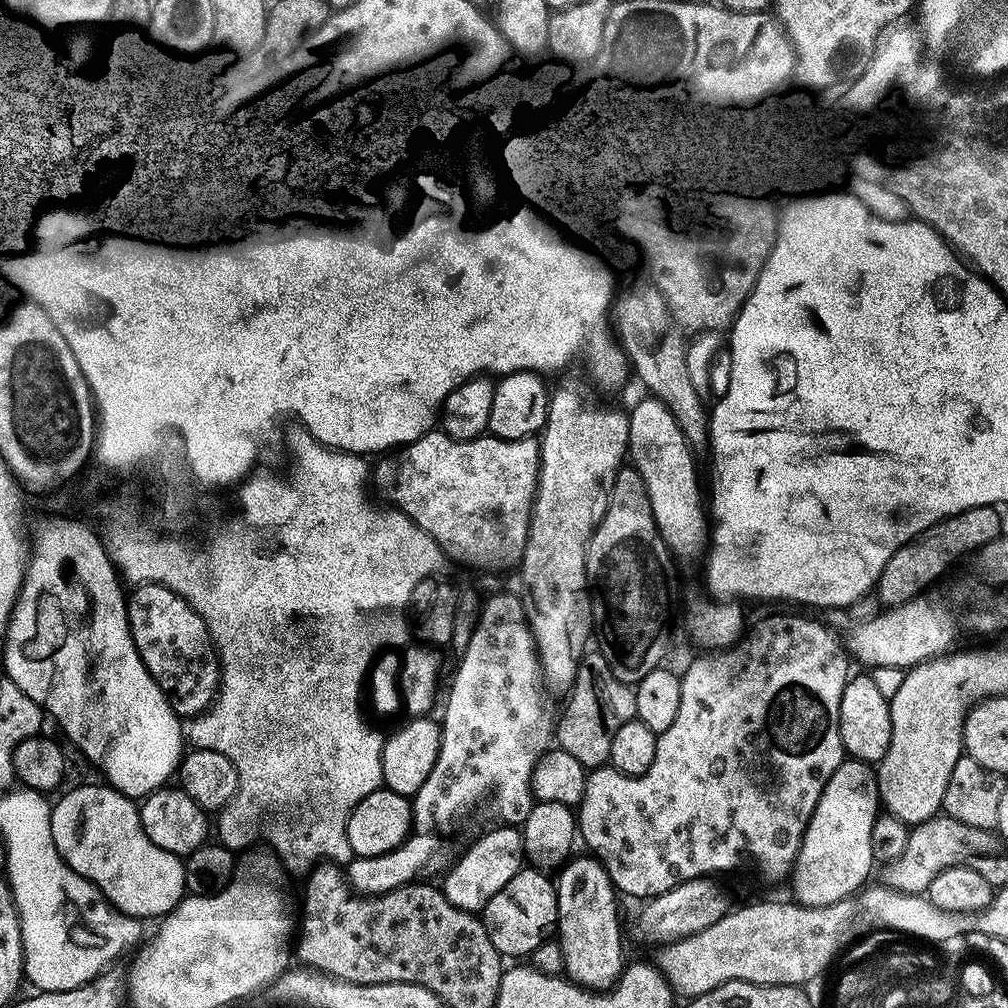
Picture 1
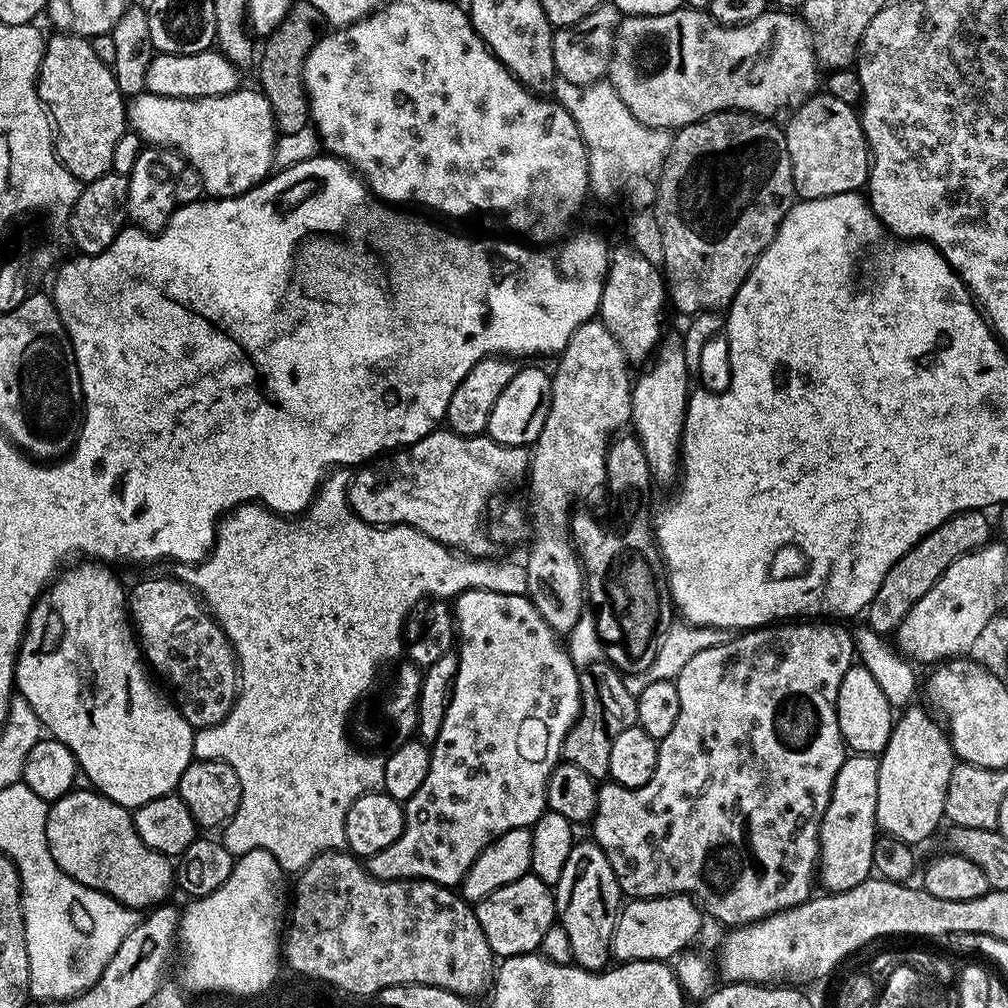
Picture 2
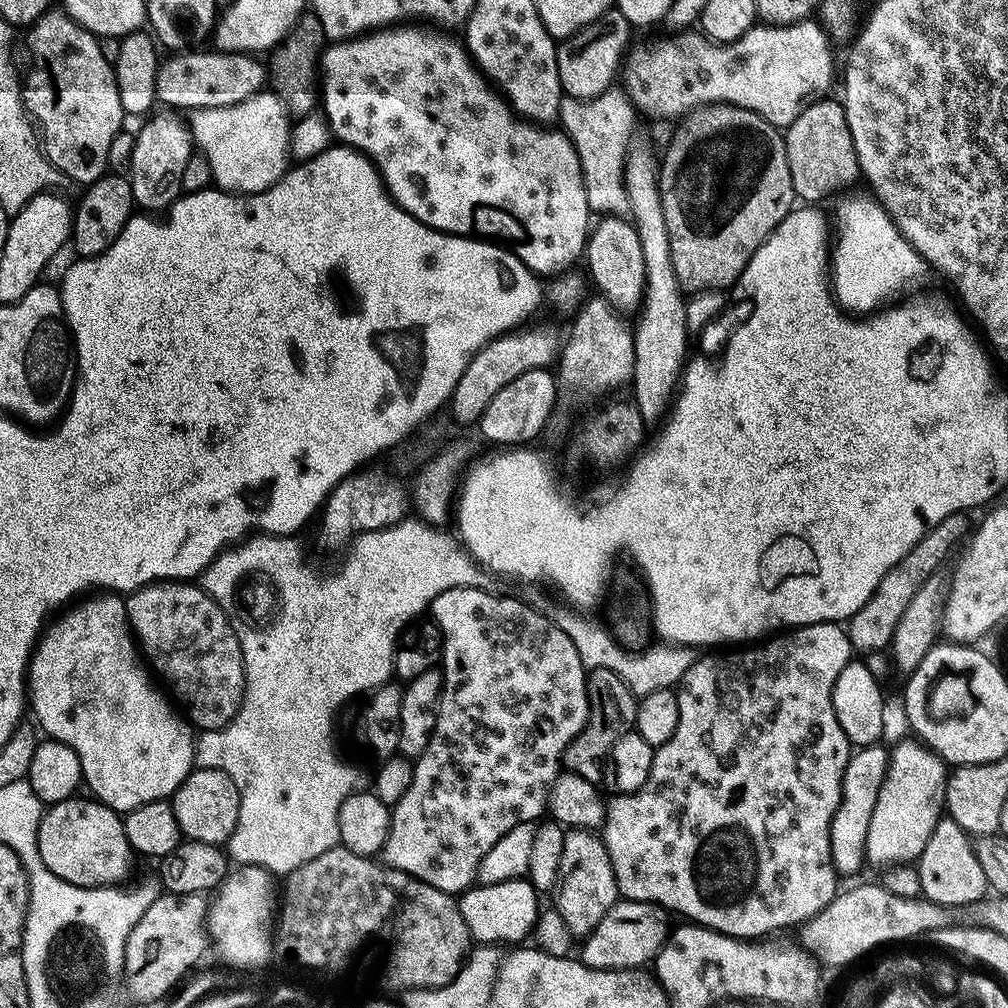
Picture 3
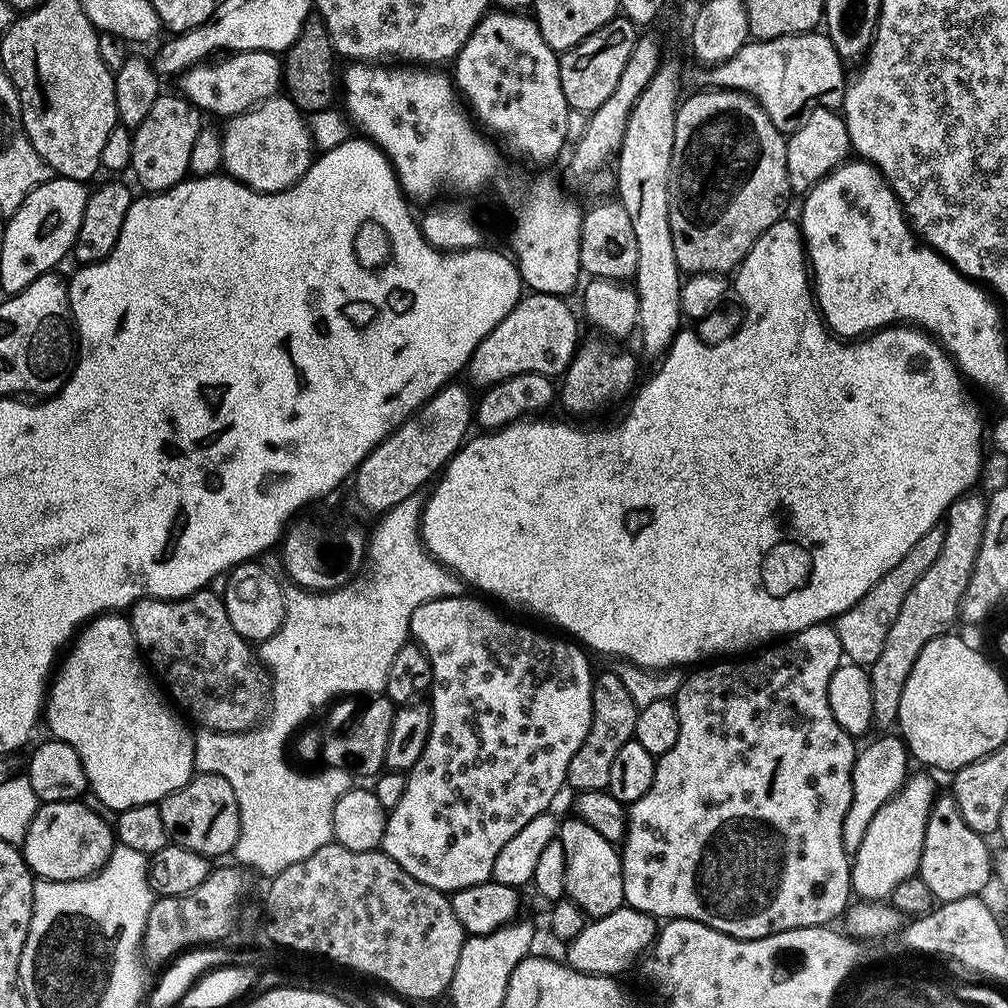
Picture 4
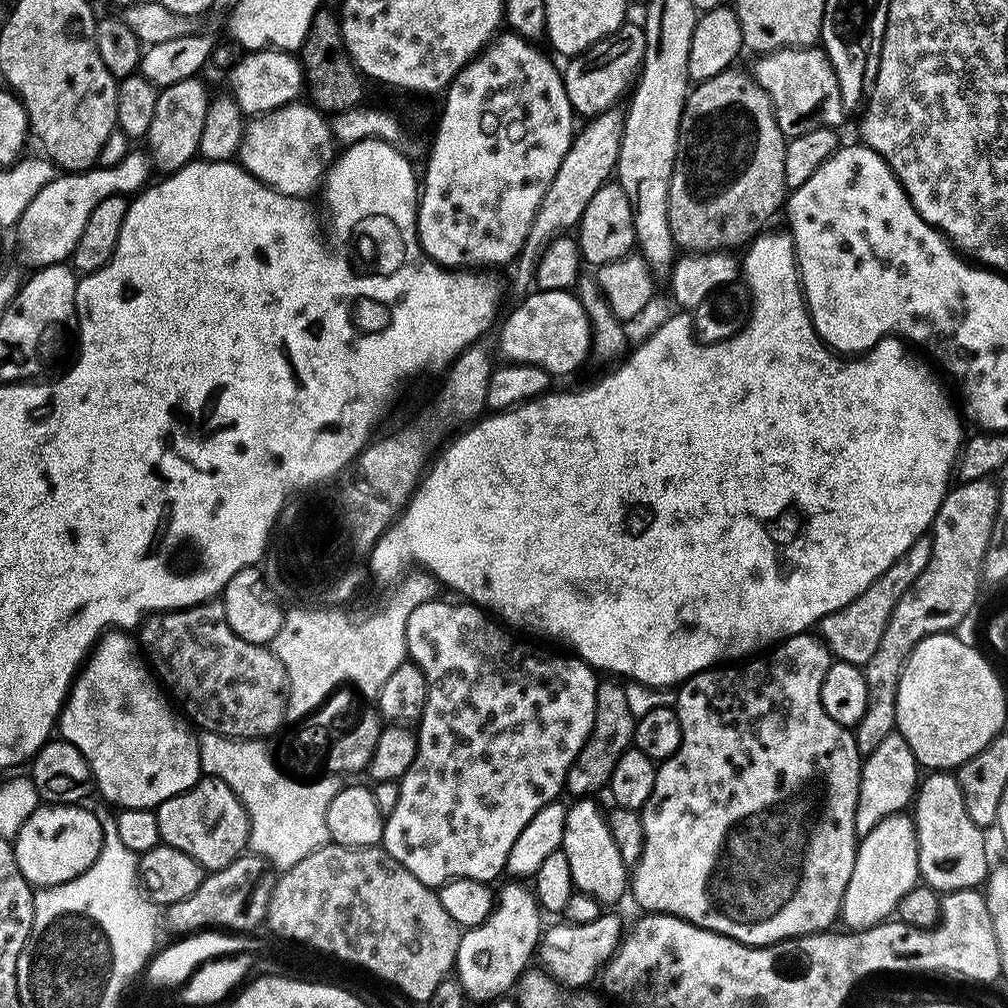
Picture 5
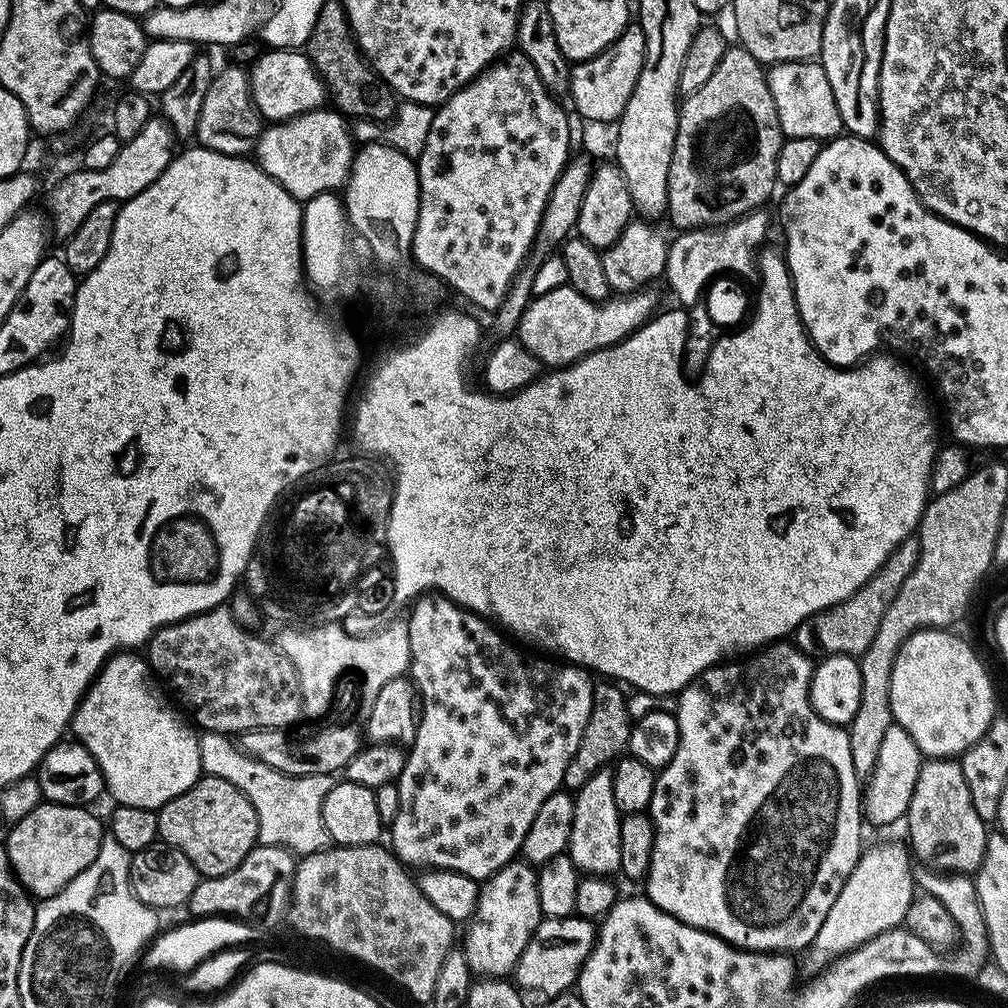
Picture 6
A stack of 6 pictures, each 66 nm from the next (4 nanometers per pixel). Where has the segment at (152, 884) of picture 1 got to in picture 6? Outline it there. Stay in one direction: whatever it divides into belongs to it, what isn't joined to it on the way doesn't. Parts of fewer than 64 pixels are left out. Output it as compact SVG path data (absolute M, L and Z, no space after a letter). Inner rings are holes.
M41 802L30 814L11 825L6 847L8 861L17 880L36 898L58 894L74 877L82 874L94 858L102 839L102 820L87 807Z

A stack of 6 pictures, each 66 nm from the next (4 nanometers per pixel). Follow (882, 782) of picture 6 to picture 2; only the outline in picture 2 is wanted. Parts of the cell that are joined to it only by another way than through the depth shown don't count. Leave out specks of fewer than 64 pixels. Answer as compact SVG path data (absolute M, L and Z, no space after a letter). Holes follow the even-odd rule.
M848 754L834 778L830 802L820 823L818 880L825 884L828 892L845 892L873 875L872 855L878 839L876 807L879 765L875 755Z

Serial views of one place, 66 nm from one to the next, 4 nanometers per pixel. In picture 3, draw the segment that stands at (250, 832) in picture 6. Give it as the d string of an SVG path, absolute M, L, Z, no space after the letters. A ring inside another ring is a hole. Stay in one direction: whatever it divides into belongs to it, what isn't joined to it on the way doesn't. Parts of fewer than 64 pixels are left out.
M193 767L170 797L174 818L184 840L197 840L217 846L223 845L238 822L240 795L234 778L217 768Z

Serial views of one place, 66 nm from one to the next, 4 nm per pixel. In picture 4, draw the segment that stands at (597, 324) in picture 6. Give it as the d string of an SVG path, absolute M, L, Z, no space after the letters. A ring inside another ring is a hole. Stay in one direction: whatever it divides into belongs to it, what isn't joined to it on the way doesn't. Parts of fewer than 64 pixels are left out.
M541 292L521 295L520 301L513 306L510 314L506 314L506 318L502 318L502 322L498 322L498 326L494 326L494 330L486 334L482 342L478 342L474 354L468 360L466 376L469 376L480 390L491 388L493 384L506 378L514 378L518 374L537 372L549 378L563 377L582 340L580 328L576 325L576 316L568 302L563 296L551 296Z

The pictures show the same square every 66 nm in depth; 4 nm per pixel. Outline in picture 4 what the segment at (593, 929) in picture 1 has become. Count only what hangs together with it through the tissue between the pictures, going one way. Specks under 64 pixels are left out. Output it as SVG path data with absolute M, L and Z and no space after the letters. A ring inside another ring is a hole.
M579 818L559 821L558 838L566 854L566 874L564 875L564 896L579 906L585 917L605 916L625 907L622 886L622 862L617 845L602 838L594 826Z

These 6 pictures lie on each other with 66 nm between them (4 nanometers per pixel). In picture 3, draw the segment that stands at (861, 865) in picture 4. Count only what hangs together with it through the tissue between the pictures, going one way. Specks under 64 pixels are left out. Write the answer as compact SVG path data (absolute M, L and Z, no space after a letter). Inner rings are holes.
M909 738L895 749L891 749L888 758L888 773L882 782L882 790L878 790L878 802L874 802L874 814L870 814L870 830L866 834L864 855L867 863L891 866L907 864L919 860L934 826L942 819L944 807L944 791L948 781L949 769L943 760L932 751L924 747L919 740Z

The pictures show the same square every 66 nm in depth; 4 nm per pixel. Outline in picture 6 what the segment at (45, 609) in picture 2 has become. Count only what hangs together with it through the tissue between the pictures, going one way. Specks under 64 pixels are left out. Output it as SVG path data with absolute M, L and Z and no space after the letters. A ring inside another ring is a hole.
M121 650L100 667L100 673L84 693L76 713L72 715L70 732L71 735L76 735L73 737L84 744L86 750L90 750L90 754L96 759L104 776L107 795L112 795L117 805L159 810L166 802L190 790L190 786L194 786L200 779L200 736L174 707L173 701L158 683L152 665L143 655L136 655L140 654L132 650Z

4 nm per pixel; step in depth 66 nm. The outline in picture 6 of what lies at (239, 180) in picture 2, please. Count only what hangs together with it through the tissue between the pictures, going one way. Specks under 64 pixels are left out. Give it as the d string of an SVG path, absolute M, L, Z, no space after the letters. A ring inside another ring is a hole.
M332 108L304 112L286 121L277 121L265 127L254 147L257 164L270 174L296 200L307 202L320 193L341 189L347 183L355 160L356 144L347 119Z

